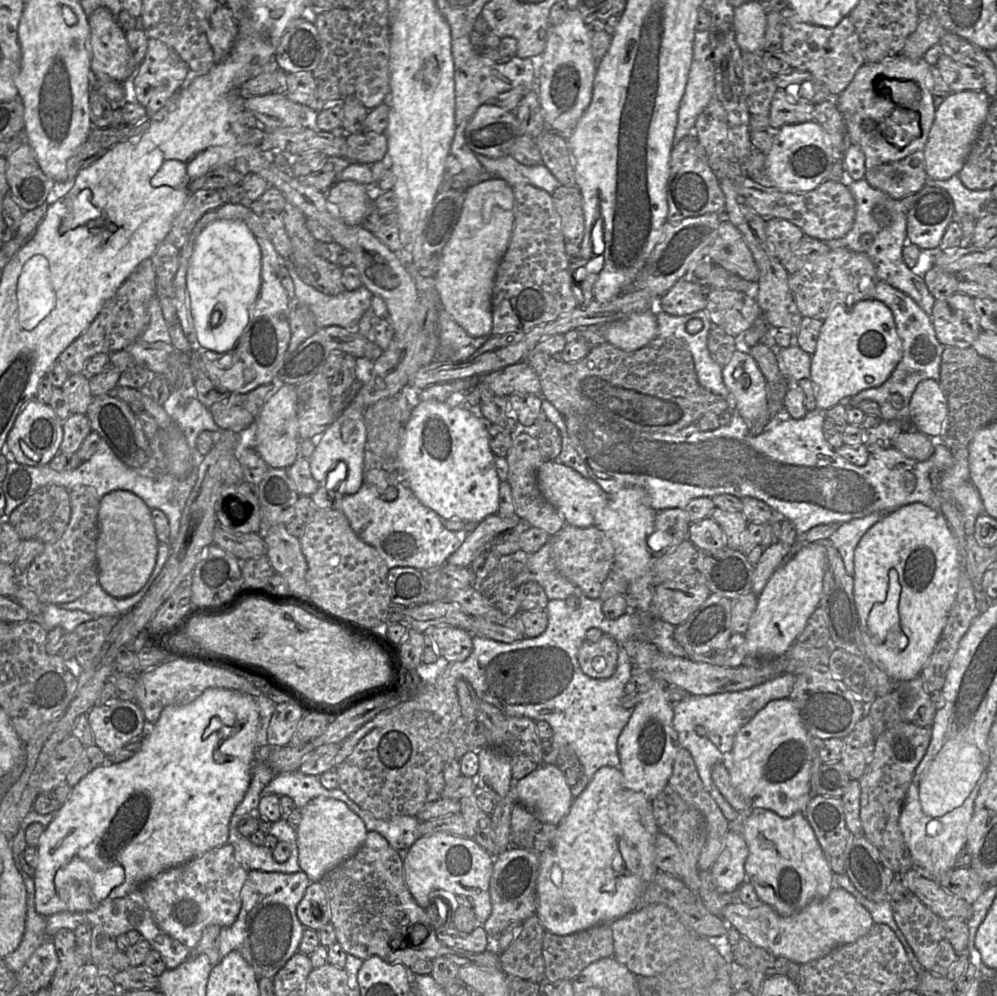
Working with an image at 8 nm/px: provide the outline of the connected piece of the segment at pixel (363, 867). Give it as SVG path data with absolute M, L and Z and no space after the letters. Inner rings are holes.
M376 831L367 832L362 846L350 858L328 871L321 882L328 894L330 923L335 929L336 940L347 954L362 960L378 956L387 963L401 963L406 968L419 959L433 960L441 956L458 966L500 968L499 954L486 949L483 952L455 949L438 940L427 913L416 903L405 884L403 859ZM415 924L425 925L428 929L427 937L419 945L413 945L410 940L410 932ZM395 935L403 936L398 949L390 946Z

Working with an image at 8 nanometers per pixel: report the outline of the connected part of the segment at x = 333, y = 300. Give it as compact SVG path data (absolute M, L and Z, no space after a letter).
M285 259L284 262L292 278L299 305L307 307L313 313L319 329L340 326L349 331L358 331L358 324L364 313L371 308L373 297L364 285L354 291L347 290L329 296L305 283L290 260Z

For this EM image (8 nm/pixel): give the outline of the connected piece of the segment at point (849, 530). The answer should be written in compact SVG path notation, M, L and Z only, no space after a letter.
M872 513L863 518L839 524L836 531L830 536L829 542L837 549L849 575L854 575L854 553L861 537L883 515L882 513Z

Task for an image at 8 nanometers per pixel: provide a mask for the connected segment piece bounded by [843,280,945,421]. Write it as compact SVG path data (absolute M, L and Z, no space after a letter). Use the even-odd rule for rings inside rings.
M880 280L876 284L873 299L881 301L891 310L898 336L902 342L902 357L890 377L882 385L863 390L850 397L843 404L848 407L856 407L865 400L875 401L879 404L882 420L910 421L910 401L917 385L926 379L939 382L940 364L945 346L936 337L931 317L912 298L900 290ZM893 394L902 397L903 406L901 409L894 408L890 403L890 396Z

